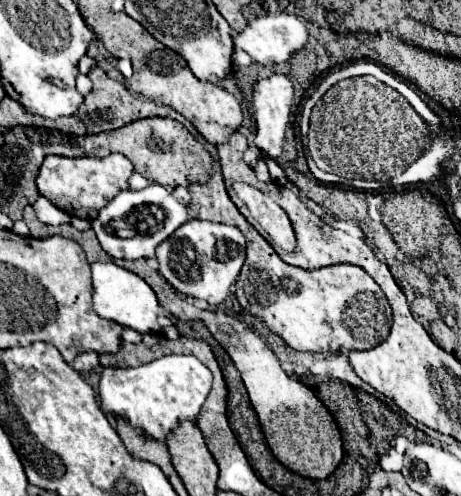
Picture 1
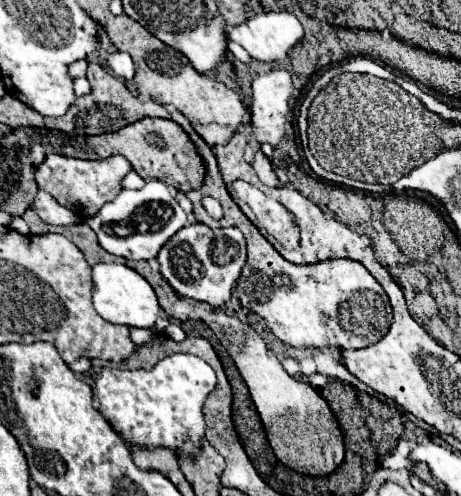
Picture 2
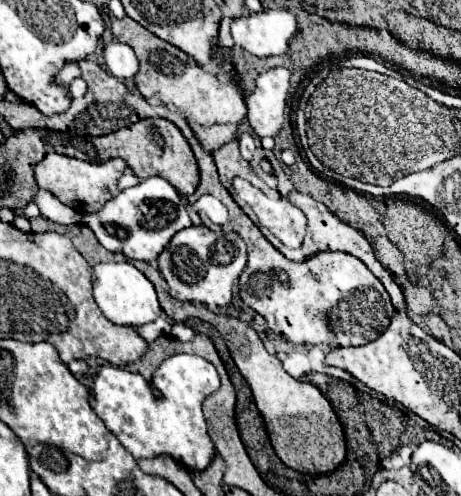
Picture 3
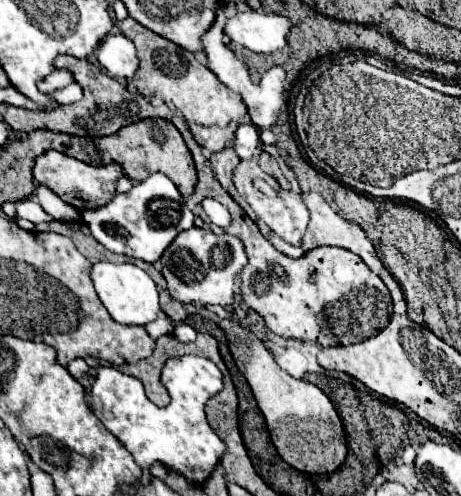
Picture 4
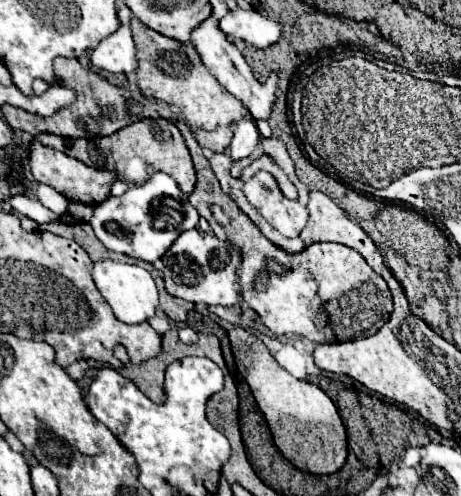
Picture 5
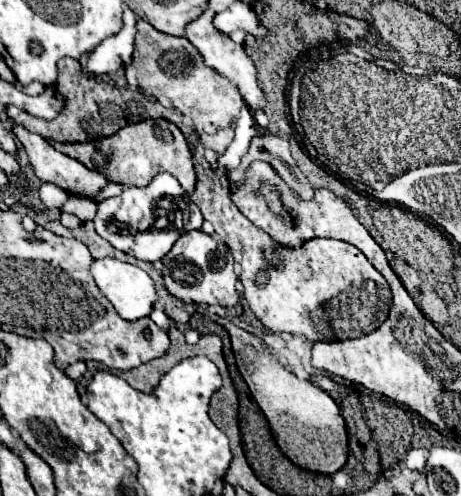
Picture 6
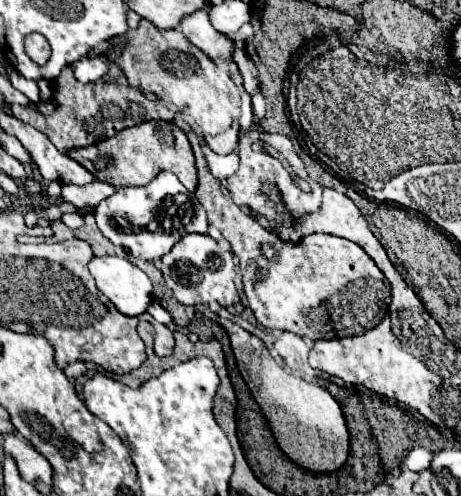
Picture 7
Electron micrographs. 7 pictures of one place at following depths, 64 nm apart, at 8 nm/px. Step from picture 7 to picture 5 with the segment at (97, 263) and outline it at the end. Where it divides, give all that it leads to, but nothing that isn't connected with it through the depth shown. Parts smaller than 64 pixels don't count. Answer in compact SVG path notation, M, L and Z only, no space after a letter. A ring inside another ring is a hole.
M100 260L94 264L92 278L102 298L110 304L114 316L124 324L140 324L150 320L158 308L158 290L150 272L134 264L120 264L112 260Z

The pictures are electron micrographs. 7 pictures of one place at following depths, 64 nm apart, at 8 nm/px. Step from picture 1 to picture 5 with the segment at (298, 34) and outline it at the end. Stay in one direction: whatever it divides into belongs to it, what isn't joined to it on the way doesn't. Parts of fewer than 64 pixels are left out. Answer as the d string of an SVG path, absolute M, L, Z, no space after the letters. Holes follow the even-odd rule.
M238 8L234 12L228 12L220 20L220 28L224 34L234 36L260 50L276 44L282 36L282 24L258 14L256 10Z

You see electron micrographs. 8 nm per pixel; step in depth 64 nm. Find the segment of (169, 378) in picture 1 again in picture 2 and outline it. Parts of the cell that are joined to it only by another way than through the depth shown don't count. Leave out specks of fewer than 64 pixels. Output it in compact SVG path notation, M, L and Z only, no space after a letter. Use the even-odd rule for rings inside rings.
M172 354L162 358L154 368L144 370L120 370L104 368L96 380L96 398L100 402L100 414L112 424L112 428L122 436L126 444L138 444L146 448L164 446L170 450L182 450L186 454L196 454L200 450L200 440L204 438L204 418L202 404L216 386L216 374L202 358L192 354Z

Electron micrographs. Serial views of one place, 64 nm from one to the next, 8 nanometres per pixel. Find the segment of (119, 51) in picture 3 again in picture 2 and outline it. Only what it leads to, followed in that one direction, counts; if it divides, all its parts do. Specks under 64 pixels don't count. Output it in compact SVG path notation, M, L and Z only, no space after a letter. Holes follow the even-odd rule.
M116 50L116 52L110 54L108 62L110 62L112 70L114 70L118 76L122 76L122 78L126 78L126 80L132 80L132 78L134 78L134 62L132 62L130 54Z

